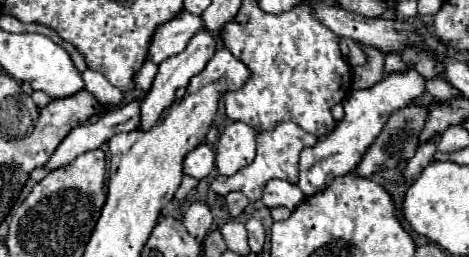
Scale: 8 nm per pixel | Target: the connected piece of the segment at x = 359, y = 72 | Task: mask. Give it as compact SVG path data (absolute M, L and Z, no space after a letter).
M360 42L360 46L364 48L368 62L364 66L352 68L352 86L354 88L370 88L372 84L380 82L386 76L384 74L384 54L374 46L368 46L362 42Z

